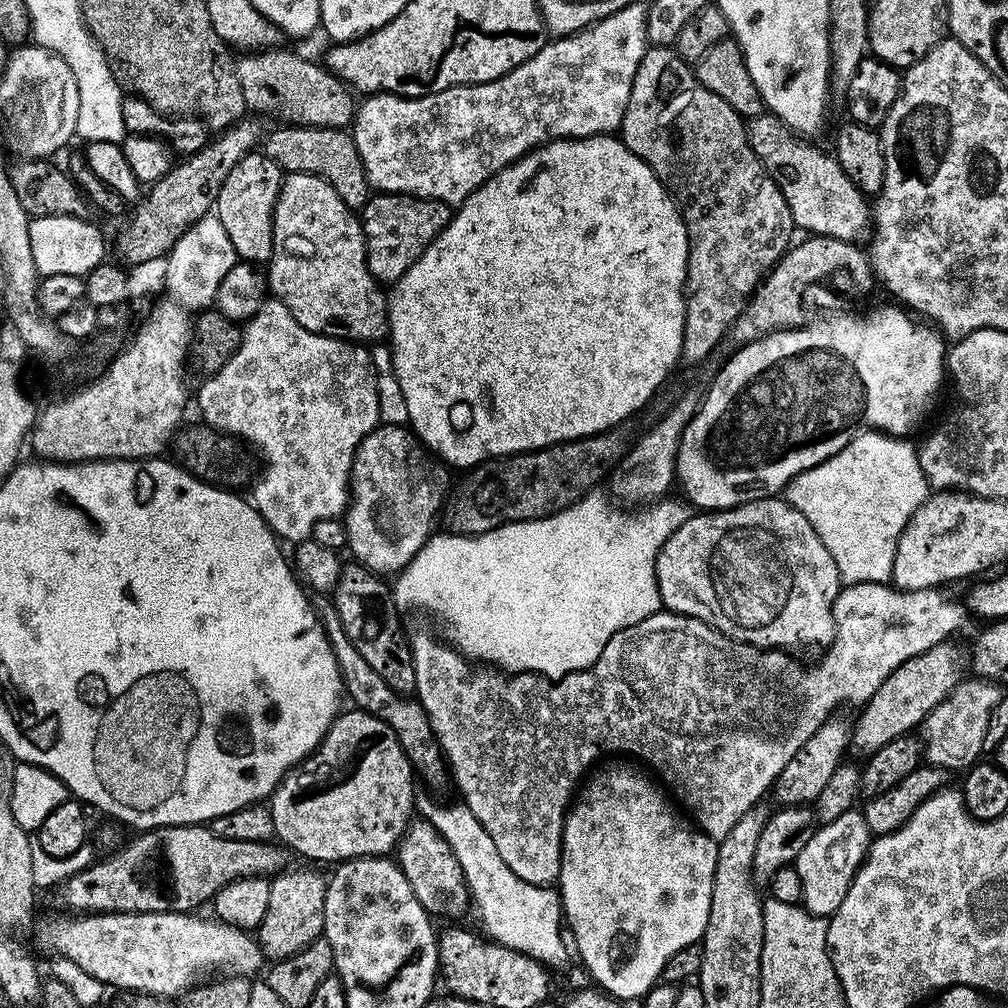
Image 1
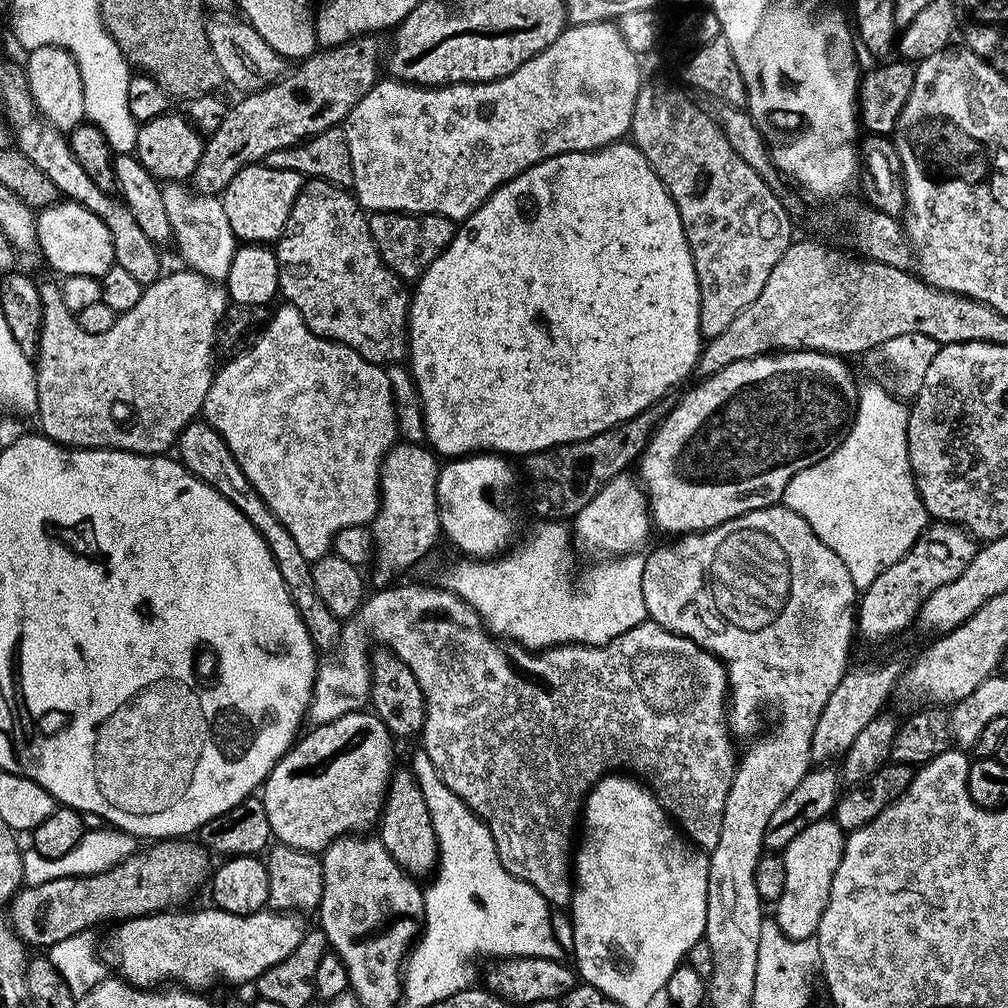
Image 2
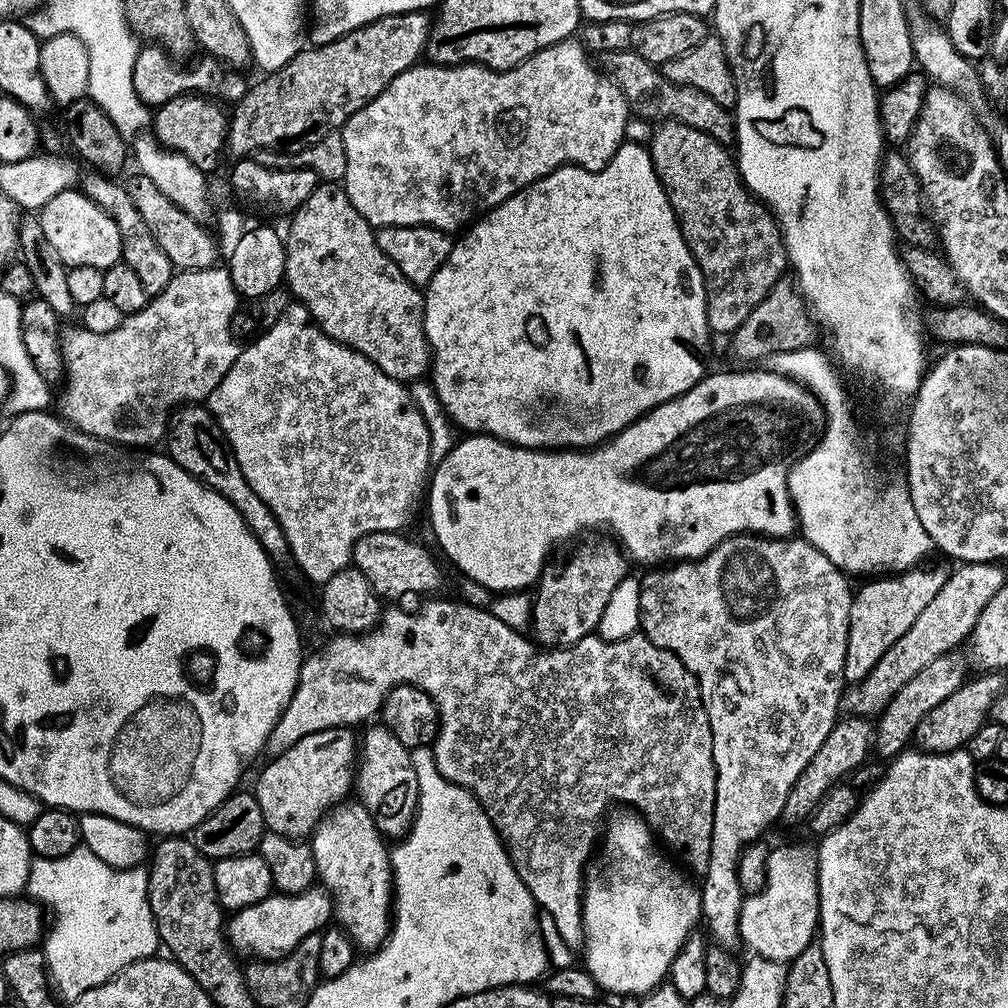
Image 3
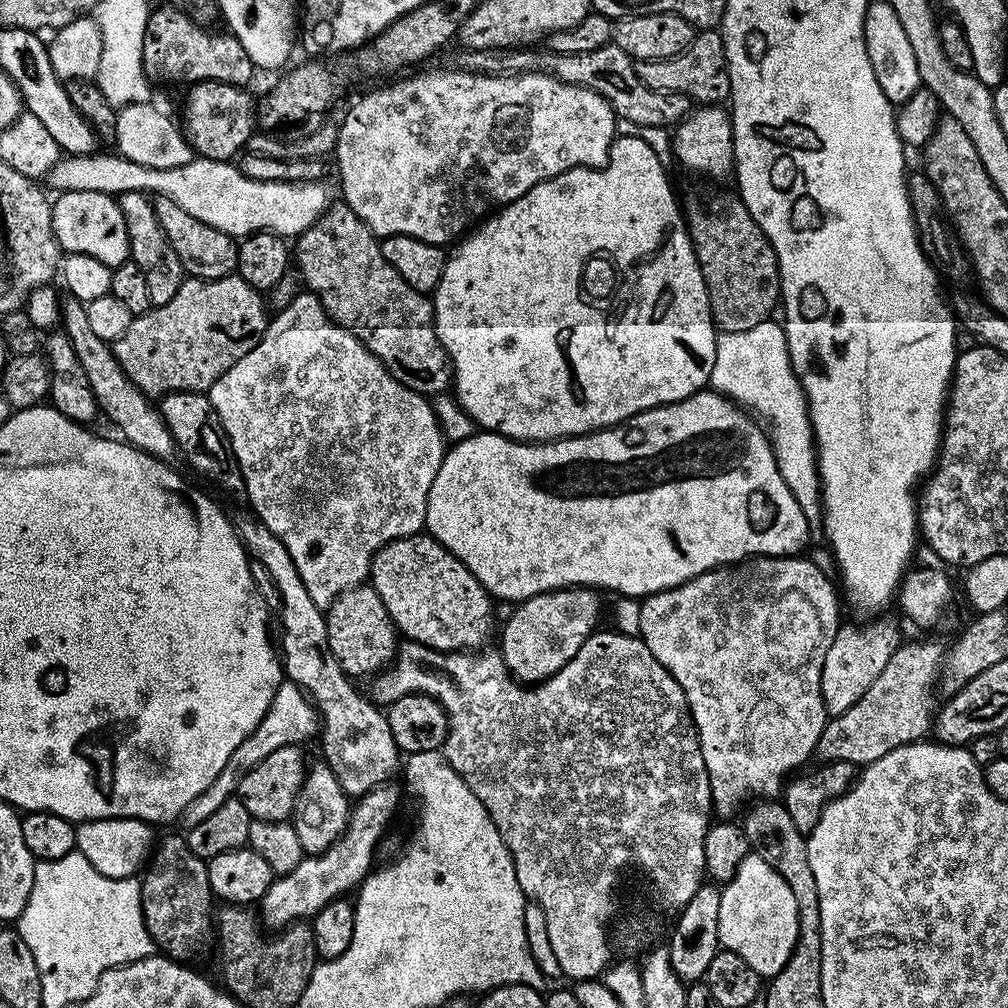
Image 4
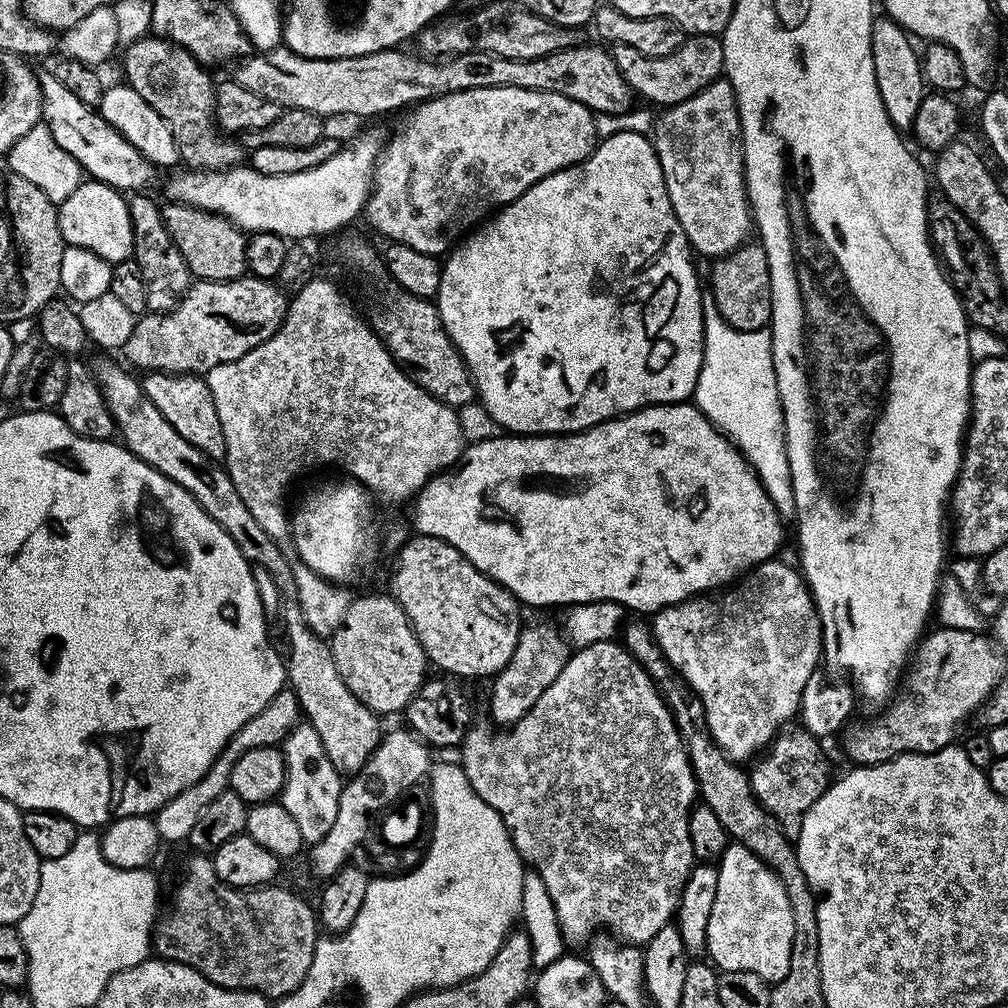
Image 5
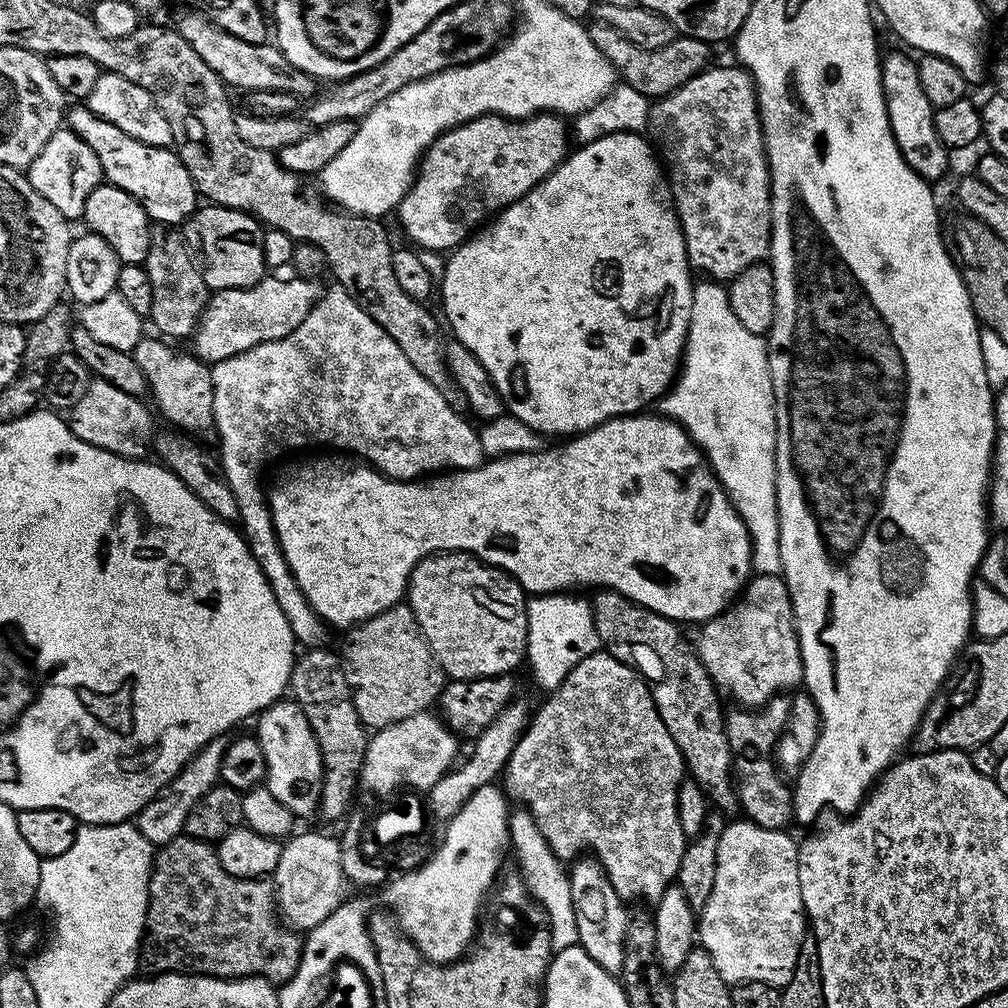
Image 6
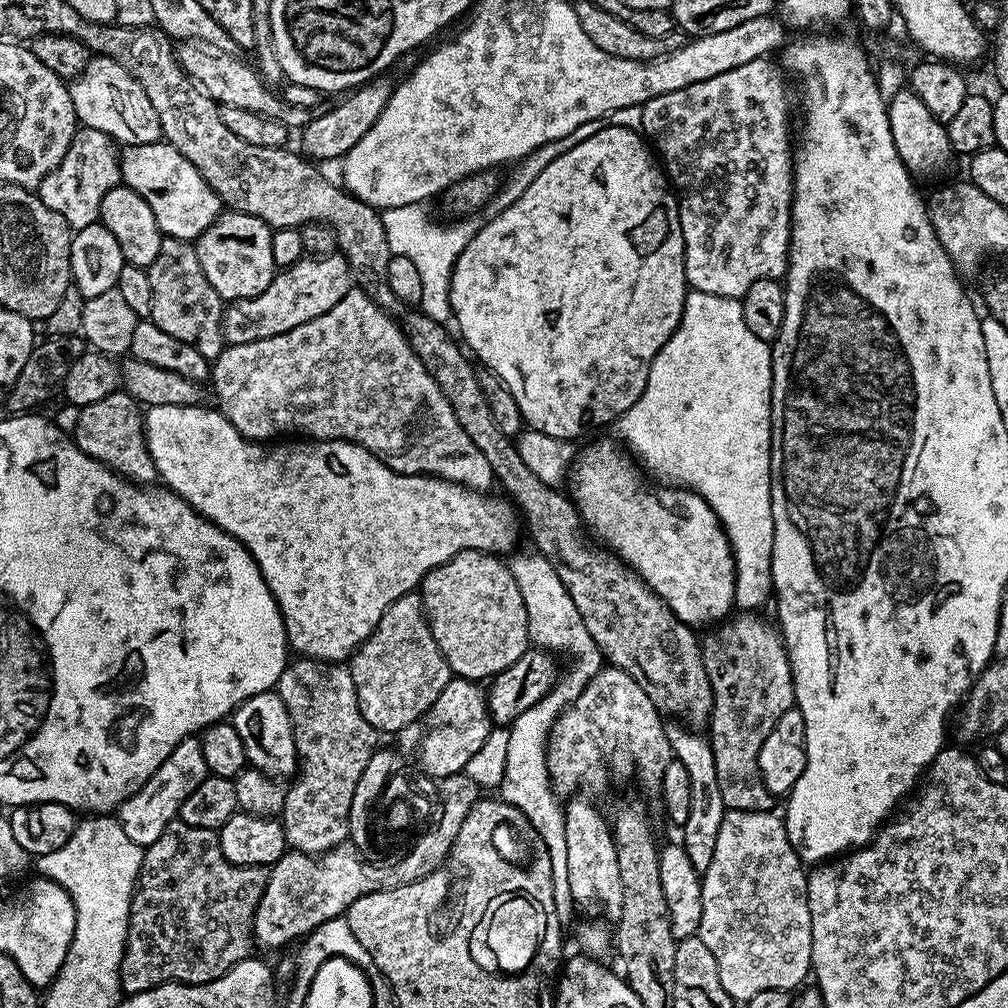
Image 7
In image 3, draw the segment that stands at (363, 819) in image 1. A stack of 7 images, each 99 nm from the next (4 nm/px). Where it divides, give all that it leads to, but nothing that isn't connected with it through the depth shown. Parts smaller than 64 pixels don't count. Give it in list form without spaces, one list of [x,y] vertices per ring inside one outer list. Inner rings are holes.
[[[351,727],[327,728],[321,732],[302,738],[291,748],[283,749],[277,760],[272,760],[260,772],[256,780],[254,795],[258,806],[262,806],[264,823],[271,831],[281,832],[283,836],[308,838],[316,831],[317,824],[337,802],[343,801],[347,792],[354,788],[354,765],[358,760],[358,736]]]

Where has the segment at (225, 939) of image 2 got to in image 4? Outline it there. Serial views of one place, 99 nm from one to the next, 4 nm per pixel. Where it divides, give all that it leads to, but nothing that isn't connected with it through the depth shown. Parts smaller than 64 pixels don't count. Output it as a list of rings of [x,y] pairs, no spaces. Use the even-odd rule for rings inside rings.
[[[396,782],[379,784],[355,801],[343,836],[318,856],[305,855],[302,862],[285,876],[276,876],[270,890],[258,901],[258,916],[268,930],[287,928],[290,924],[311,921],[313,916],[332,900],[339,900],[348,891],[364,883],[373,871],[372,851],[400,804],[400,788]]]

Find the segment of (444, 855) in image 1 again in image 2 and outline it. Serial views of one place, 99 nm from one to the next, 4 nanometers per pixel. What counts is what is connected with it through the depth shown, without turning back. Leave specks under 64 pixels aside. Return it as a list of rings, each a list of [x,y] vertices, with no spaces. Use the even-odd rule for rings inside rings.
[[[393,771],[378,821],[379,828],[378,838],[382,846],[394,858],[394,862],[398,862],[403,872],[413,878],[421,878],[424,875],[427,877],[437,867],[440,843],[434,830],[434,822],[430,818],[430,810],[426,806],[426,798],[422,798],[422,790],[412,771]]]

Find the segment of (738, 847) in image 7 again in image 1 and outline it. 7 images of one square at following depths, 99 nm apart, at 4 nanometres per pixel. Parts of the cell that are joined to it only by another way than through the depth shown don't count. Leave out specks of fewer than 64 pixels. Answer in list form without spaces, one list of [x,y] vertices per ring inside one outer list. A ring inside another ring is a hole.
[[[860,810],[848,811],[829,824],[820,824],[813,831],[810,842],[802,846],[802,854],[798,854],[795,863],[801,882],[802,906],[811,916],[831,918],[838,906],[842,906],[842,898],[846,898],[846,890],[850,890],[869,843],[870,833]]]

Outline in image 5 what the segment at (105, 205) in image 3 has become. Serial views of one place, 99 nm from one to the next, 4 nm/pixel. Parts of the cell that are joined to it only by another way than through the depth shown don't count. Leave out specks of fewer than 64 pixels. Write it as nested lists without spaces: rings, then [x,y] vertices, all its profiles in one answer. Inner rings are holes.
[[[136,194],[128,200],[134,230],[132,256],[138,262],[142,270],[142,278],[146,281],[148,312],[171,312],[188,295],[194,277],[186,266],[186,258],[182,258],[182,250],[174,246],[174,238],[170,238],[170,230],[166,230],[161,205],[155,204],[150,197],[144,195],[148,194]]]

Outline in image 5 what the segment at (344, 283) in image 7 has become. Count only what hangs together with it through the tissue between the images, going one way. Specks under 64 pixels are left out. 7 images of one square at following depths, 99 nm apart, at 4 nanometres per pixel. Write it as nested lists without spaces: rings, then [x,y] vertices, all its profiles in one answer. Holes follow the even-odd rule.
[[[251,274],[243,275],[239,280],[222,282],[196,280],[188,295],[171,312],[154,312],[139,317],[122,352],[128,355],[129,365],[137,364],[148,372],[206,374],[214,366],[234,362],[269,340],[283,324],[289,303],[289,297],[271,279],[260,279]]]

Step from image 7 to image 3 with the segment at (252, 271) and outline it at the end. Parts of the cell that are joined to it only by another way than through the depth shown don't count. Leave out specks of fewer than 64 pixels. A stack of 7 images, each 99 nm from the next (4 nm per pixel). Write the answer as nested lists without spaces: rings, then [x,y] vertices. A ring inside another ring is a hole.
[[[129,171],[122,181],[122,186],[126,194],[130,194],[130,202],[138,206],[138,214],[142,214],[142,222],[150,230],[150,234],[154,234],[158,246],[162,246],[166,258],[170,258],[173,269],[193,272],[217,267],[219,260],[216,259],[219,258],[220,252],[216,249],[215,238],[212,237],[215,235],[209,229],[184,218],[147,174],[137,172]]]

